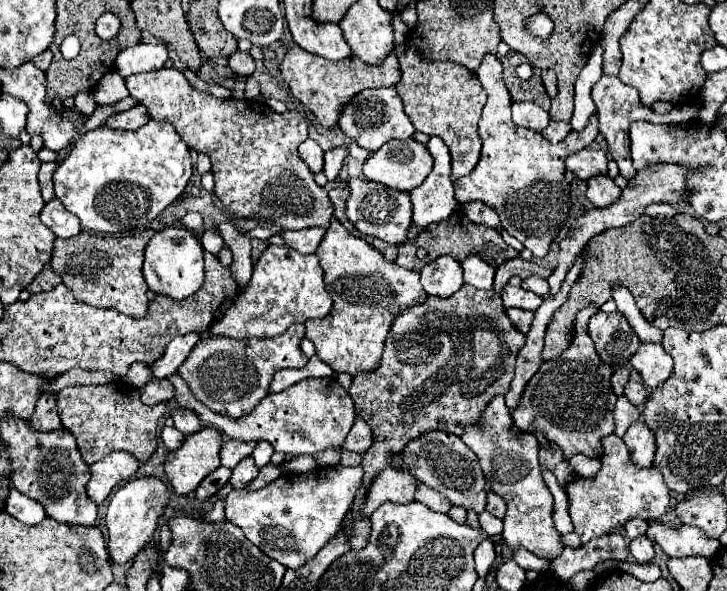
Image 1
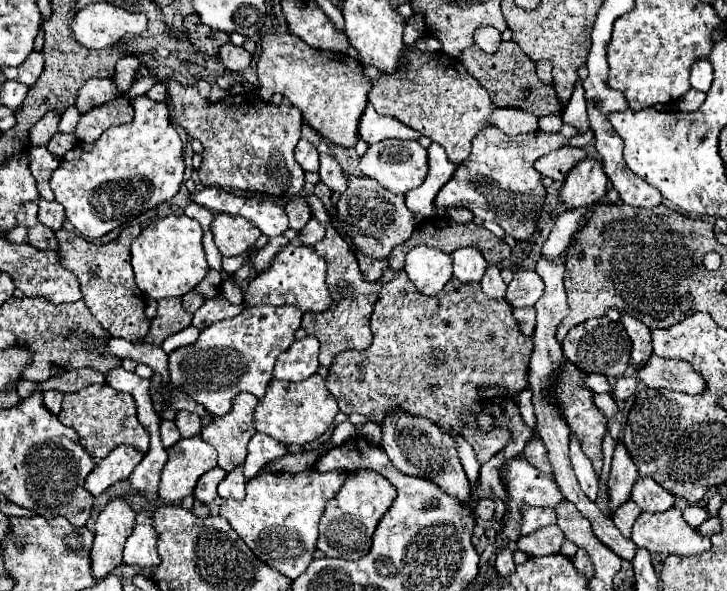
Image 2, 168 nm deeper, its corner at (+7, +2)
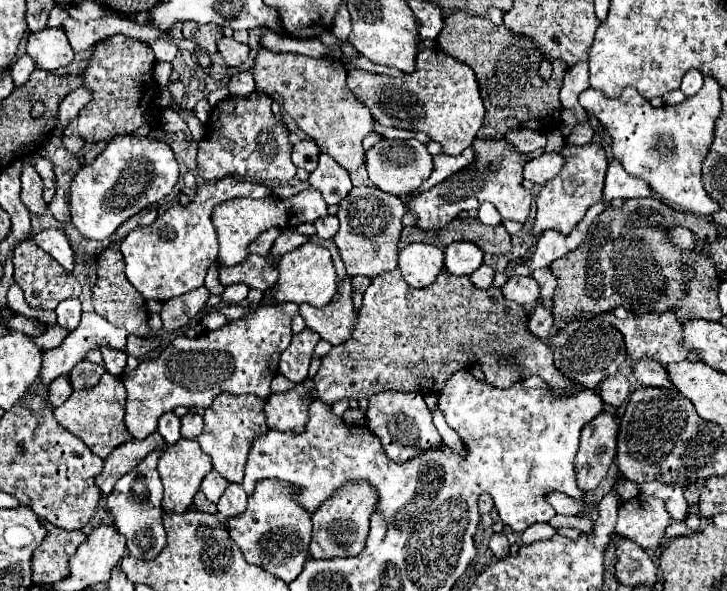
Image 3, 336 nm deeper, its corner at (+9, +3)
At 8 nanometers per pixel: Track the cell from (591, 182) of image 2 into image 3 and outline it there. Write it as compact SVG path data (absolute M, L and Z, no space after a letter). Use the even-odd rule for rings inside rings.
M566 143L560 149L560 155L566 159L562 171L556 177L552 177L552 181L546 181L542 185L536 199L536 221L532 227L532 233L536 237L540 237L548 229L554 229L562 235L572 233L572 229L582 221L588 207L602 199L602 187L608 167L608 155L604 147L600 143L586 143L580 147Z

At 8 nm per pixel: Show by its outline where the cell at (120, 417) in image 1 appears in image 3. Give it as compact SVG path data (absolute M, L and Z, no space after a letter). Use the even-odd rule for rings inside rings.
M104 373L98 385L94 385L92 389L74 391L64 405L54 409L54 417L64 429L82 439L94 455L106 459L118 445L132 439L128 429L124 427L124 403L126 403L126 389L120 377Z

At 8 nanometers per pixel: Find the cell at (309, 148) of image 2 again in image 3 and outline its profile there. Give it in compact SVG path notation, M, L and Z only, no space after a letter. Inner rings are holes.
M304 139L304 141L298 141L294 145L292 161L294 161L296 167L302 167L308 173L312 173L316 169L316 165L318 165L318 155L320 155L318 145L312 139Z

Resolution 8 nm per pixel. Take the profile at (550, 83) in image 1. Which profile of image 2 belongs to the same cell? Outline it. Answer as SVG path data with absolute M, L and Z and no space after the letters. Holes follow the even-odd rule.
M538 60L536 62L536 74L542 82L552 84L552 64L548 60Z

